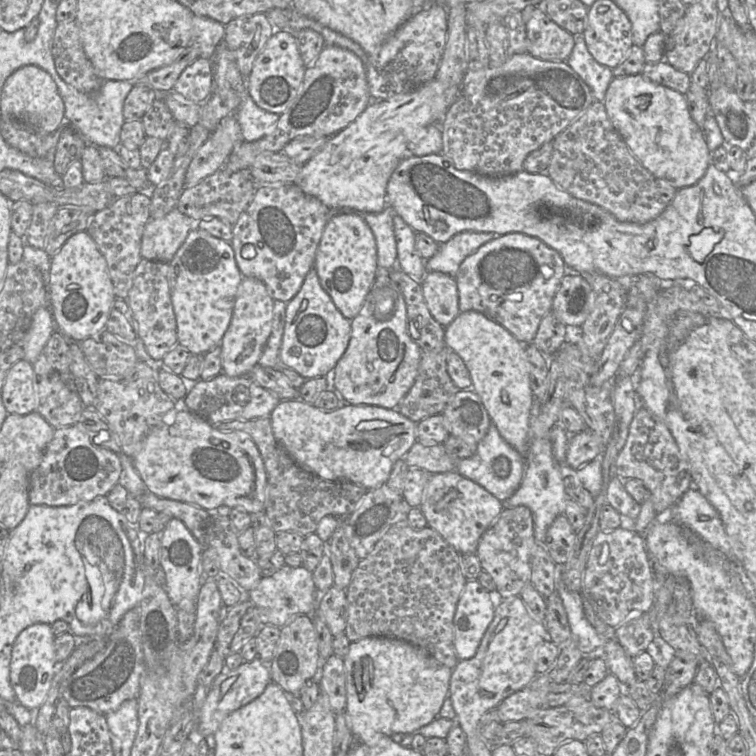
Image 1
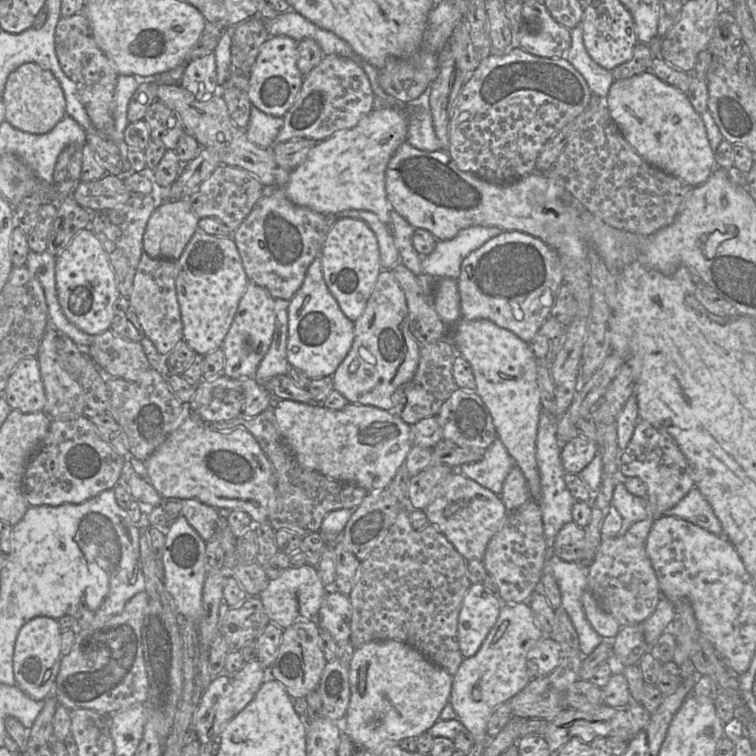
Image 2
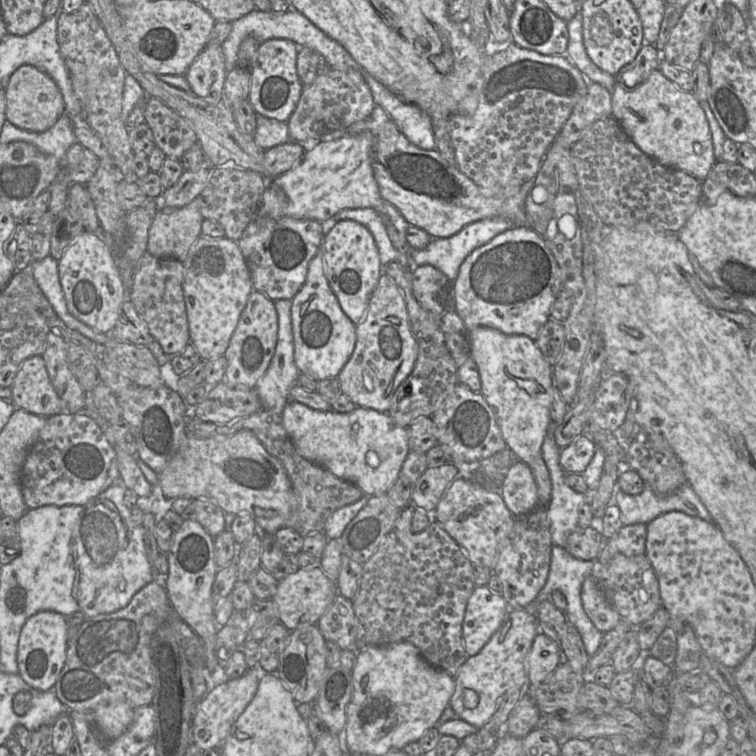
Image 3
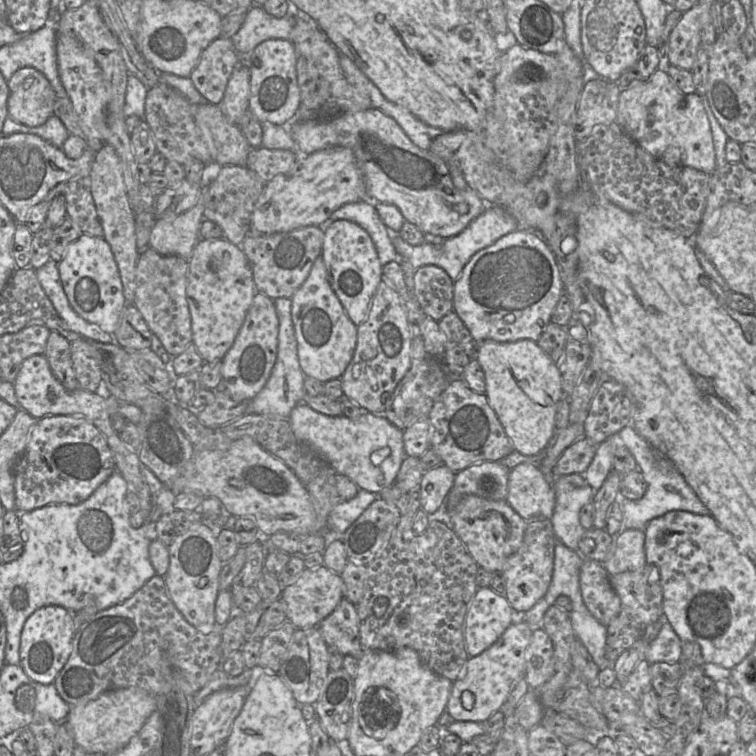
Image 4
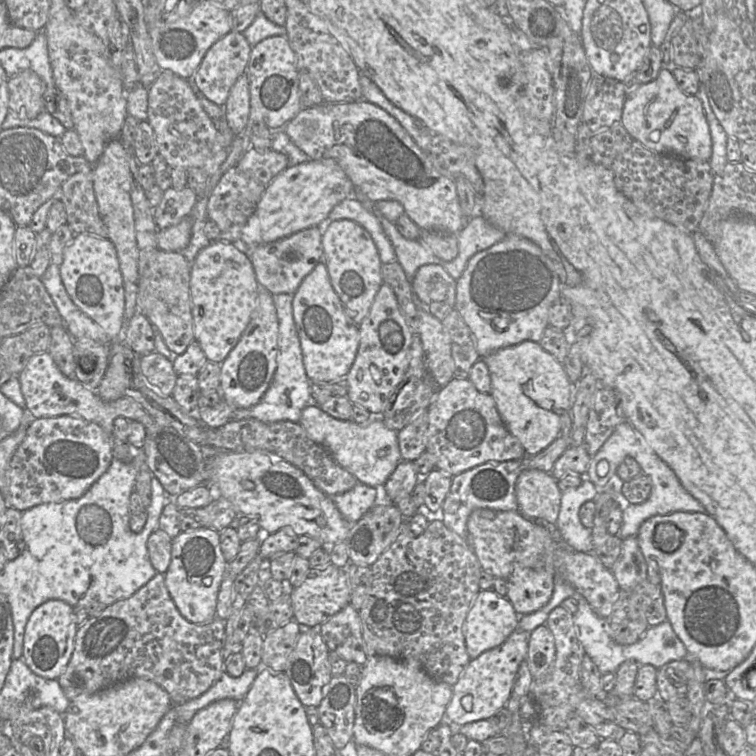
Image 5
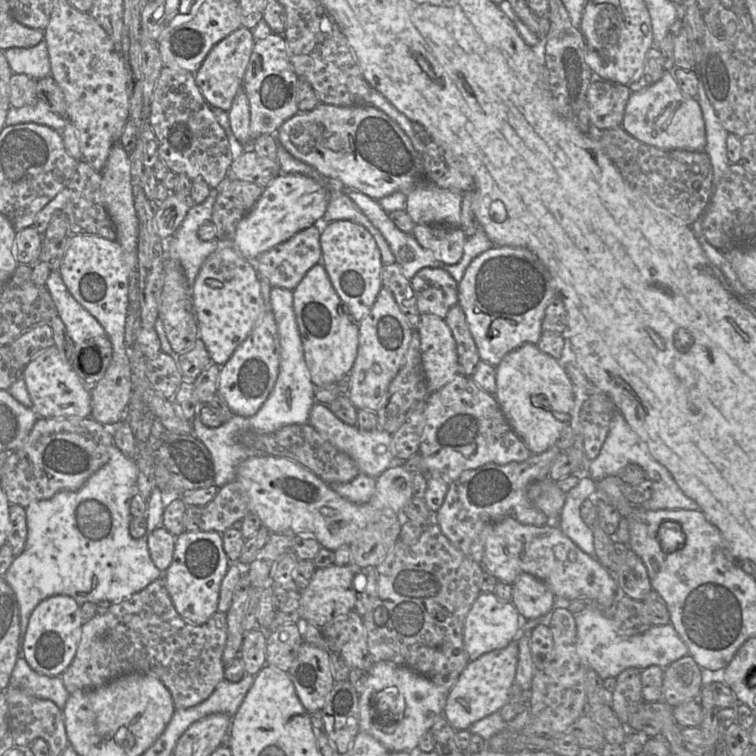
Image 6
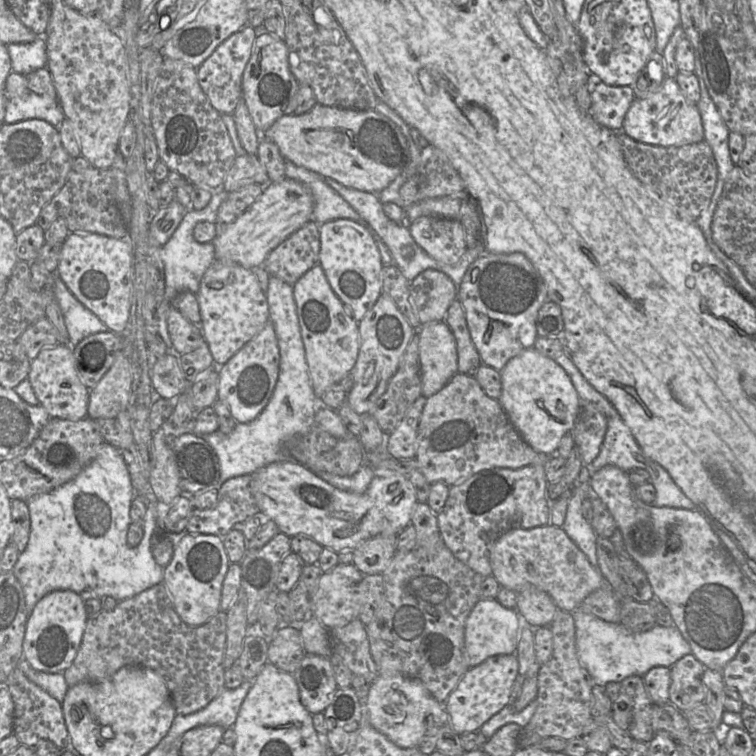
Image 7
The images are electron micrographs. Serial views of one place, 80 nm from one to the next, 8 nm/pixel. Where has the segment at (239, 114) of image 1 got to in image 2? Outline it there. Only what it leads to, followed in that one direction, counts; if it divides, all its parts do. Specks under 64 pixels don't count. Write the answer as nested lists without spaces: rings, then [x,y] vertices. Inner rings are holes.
[[[252,105],[245,135],[253,144],[271,149],[282,125],[283,118],[265,114]]]

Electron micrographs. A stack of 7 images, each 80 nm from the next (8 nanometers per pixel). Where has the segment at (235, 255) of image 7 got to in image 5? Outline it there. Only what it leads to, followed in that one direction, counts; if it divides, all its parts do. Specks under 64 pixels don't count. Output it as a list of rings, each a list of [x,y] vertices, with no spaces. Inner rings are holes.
[[[309,159],[289,166],[266,186],[255,212],[242,230],[240,245],[250,249],[323,225],[331,210],[344,199],[355,197],[356,192],[352,181],[333,159]]]

